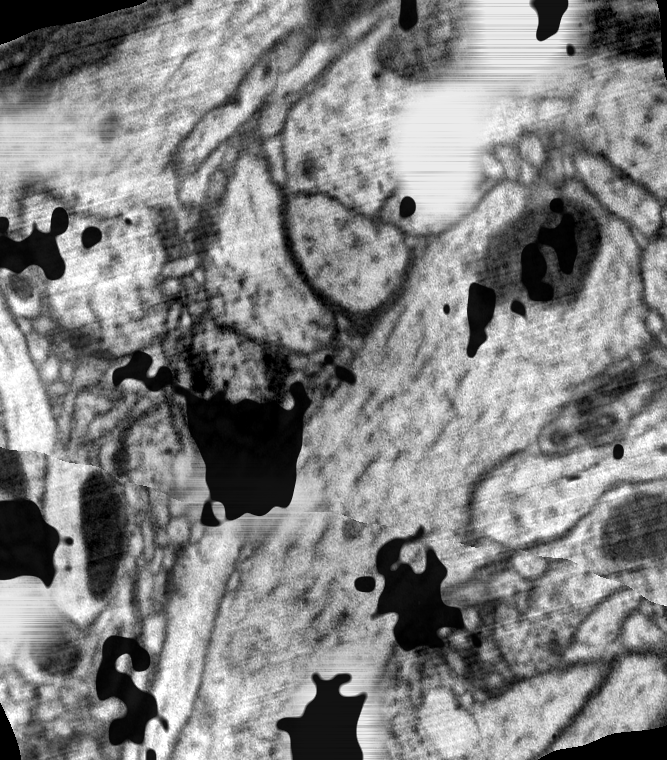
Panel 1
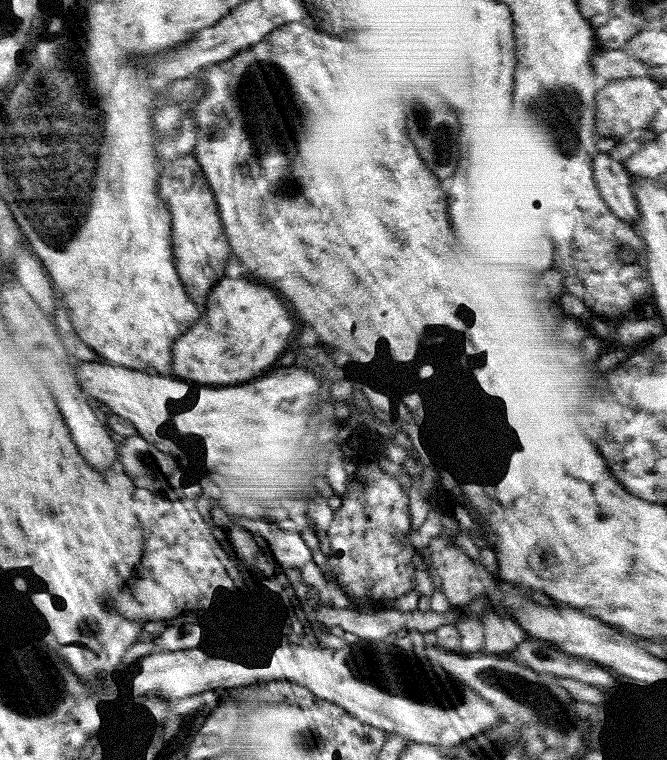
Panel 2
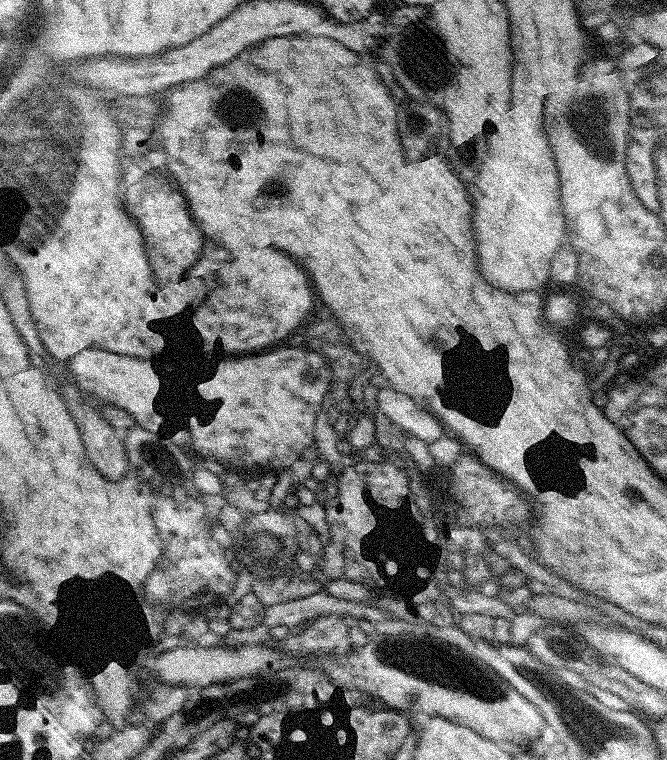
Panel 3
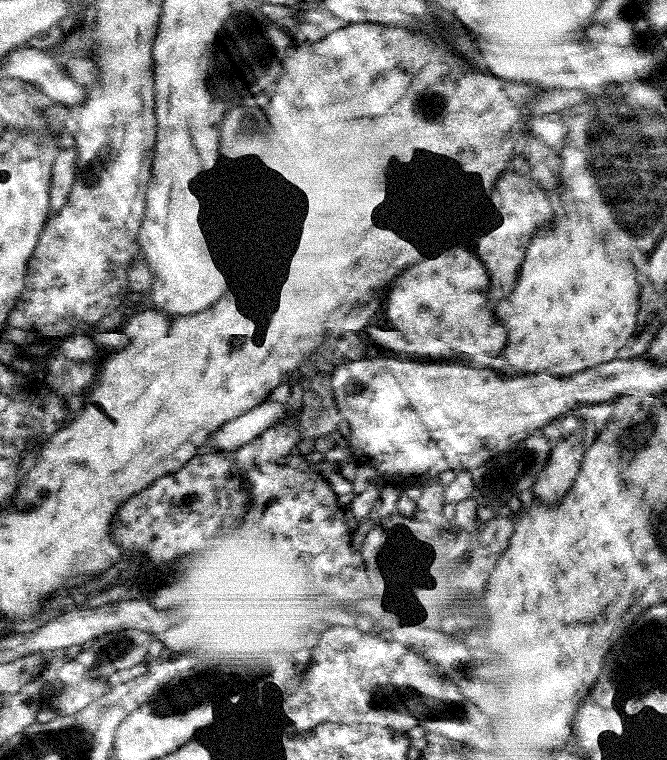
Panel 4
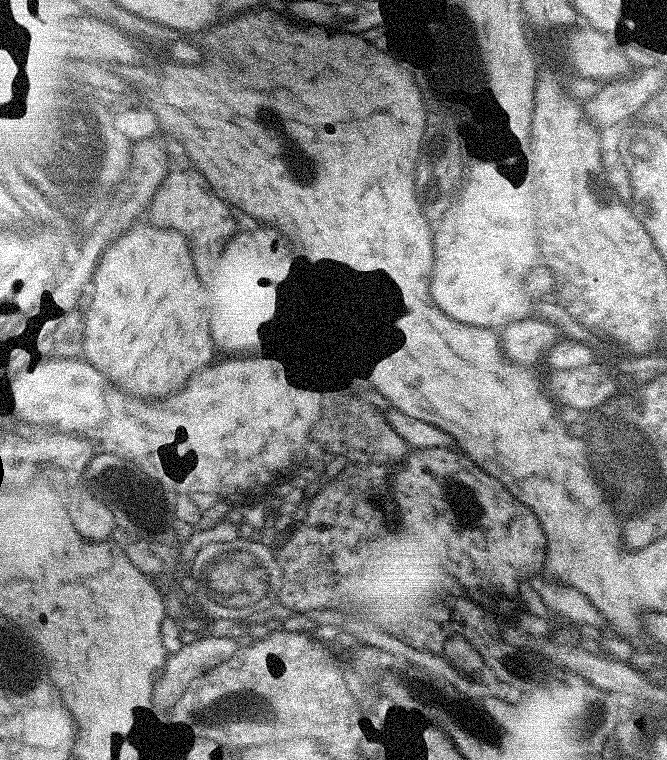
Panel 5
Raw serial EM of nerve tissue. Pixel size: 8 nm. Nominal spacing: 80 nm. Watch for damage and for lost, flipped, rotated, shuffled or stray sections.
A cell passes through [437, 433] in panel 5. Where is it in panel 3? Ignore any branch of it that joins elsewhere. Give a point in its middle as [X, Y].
[399, 408]

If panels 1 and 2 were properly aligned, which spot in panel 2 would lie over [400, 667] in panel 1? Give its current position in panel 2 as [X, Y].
[601, 420]

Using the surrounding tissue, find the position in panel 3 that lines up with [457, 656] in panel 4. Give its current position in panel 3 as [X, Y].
[210, 649]

